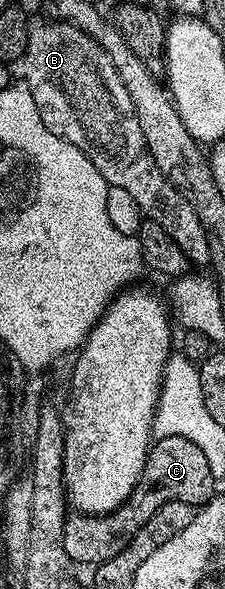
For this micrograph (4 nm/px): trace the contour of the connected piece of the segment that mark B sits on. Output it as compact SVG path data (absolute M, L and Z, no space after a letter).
M50 20L54 21L29 22L24 56L24 81L32 91L44 127L52 135L60 135L60 139L72 143L72 147L80 147L92 159L96 171L104 175L107 185L124 187L142 208L143 218L160 223L176 247L184 251L191 266L209 266L204 227L200 227L196 211L188 207L180 191L168 183L152 159L144 143L144 131L140 131L140 119L136 119L132 95L128 95L128 87L124 87L112 59L83 29L77 29L69 21Z

